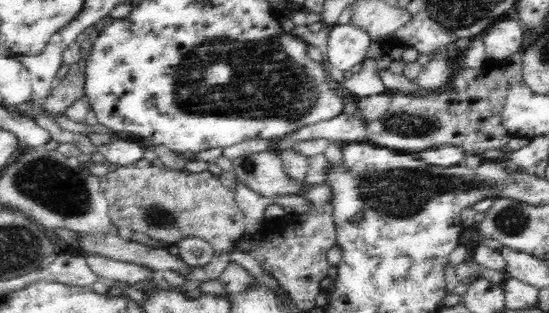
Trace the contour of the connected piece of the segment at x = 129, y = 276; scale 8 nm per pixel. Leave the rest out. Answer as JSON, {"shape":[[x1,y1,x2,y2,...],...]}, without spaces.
{"shape":[[89,254,86,256,86,262,99,278,109,278,112,281,134,284,152,278,152,276,159,278,159,272,154,269,100,255]]}

